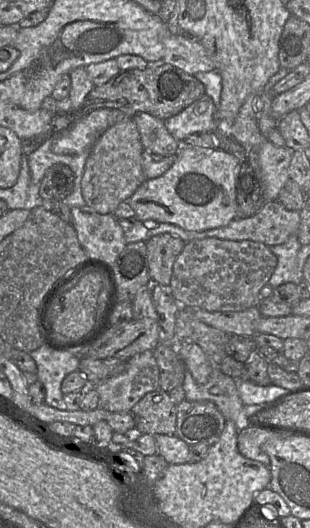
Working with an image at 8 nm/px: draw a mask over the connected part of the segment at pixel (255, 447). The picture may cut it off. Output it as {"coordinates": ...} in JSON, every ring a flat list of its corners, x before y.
{"coordinates":[[249,426,238,433,237,448,245,458,258,461,265,466,270,465,270,458,263,451,263,444,269,439,288,437,261,428]]}

